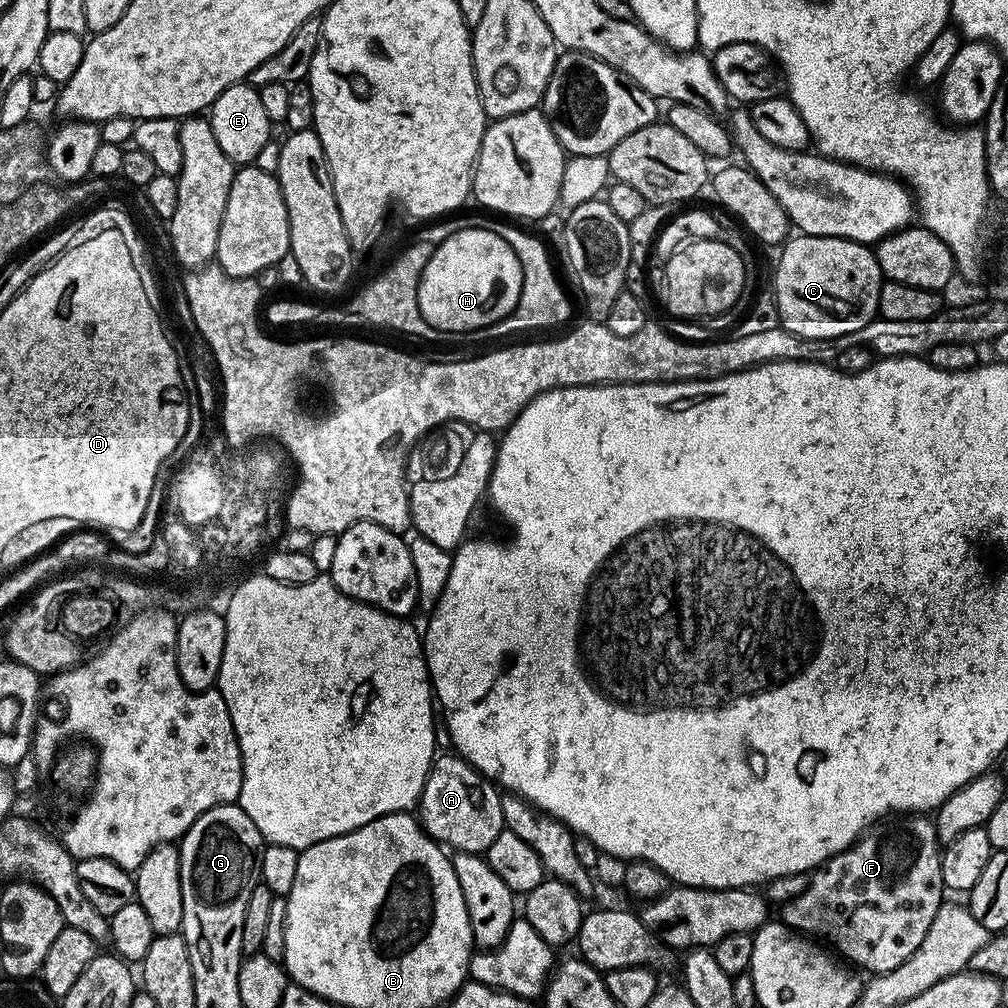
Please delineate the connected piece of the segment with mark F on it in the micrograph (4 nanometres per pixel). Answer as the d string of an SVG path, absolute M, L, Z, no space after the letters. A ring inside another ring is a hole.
M904 814L897 820L900 821L889 828L876 826L863 833L846 851L832 856L815 869L802 894L782 904L782 920L789 928L823 942L849 965L865 968L868 974L883 974L902 966L902 962L922 946L922 938L926 938L934 914L938 914L940 905L946 900L940 865L942 845L935 823L924 814Z

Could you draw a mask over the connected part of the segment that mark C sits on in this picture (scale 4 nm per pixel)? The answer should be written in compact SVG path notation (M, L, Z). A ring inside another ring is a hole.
M796 234L779 252L780 261L776 264L774 291L780 323L788 332L811 340L835 341L836 337L853 335L870 321L877 319L882 277L876 253L869 245L859 244L856 240L843 240L840 236Z

